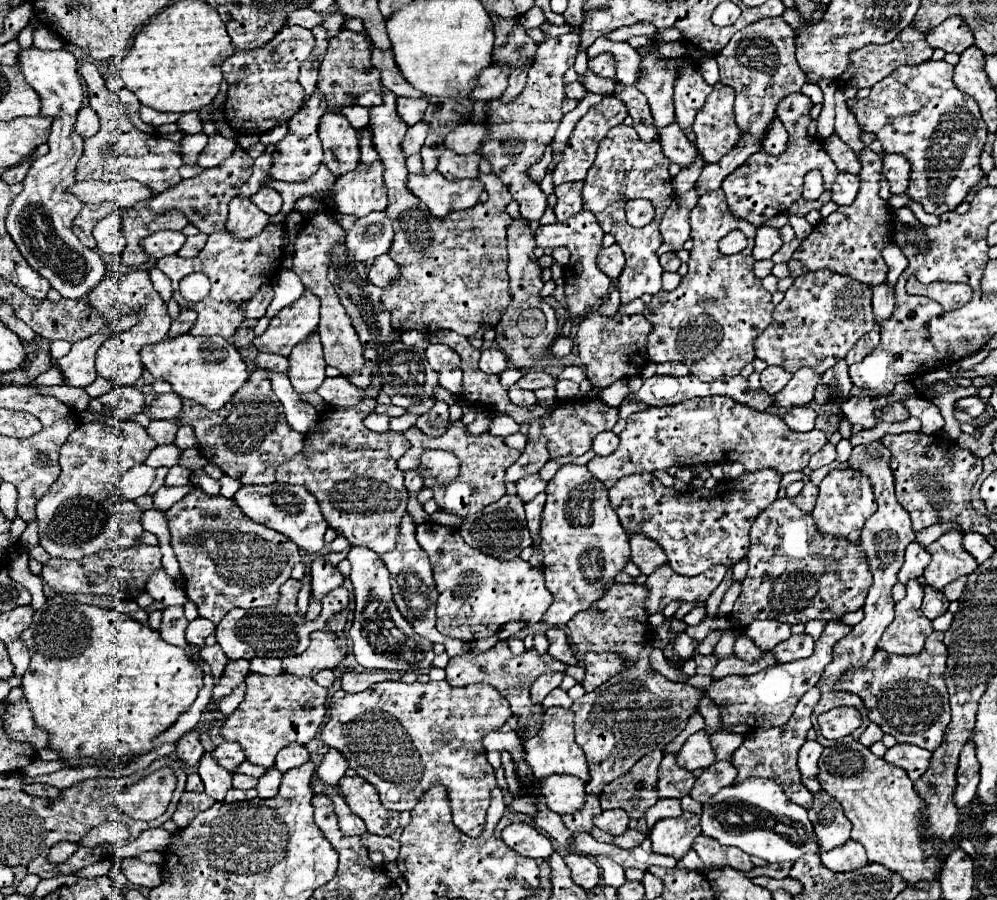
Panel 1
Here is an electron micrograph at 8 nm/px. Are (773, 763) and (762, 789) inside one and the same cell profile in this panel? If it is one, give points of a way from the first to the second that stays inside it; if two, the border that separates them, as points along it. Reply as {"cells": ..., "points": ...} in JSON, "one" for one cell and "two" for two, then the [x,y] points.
{"cells":"two","points":[[736,783],[743,782],[743,780],[752,777],[775,780],[789,800],[792,800],[795,804],[802,806],[808,811]]}

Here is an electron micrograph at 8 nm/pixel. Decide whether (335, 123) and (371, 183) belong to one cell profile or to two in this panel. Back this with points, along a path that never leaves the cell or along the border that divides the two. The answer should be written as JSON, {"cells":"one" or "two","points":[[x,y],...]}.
{"cells":"two","points":[[337,177],[342,176],[347,172],[352,172],[359,165],[360,146],[358,133]]}

